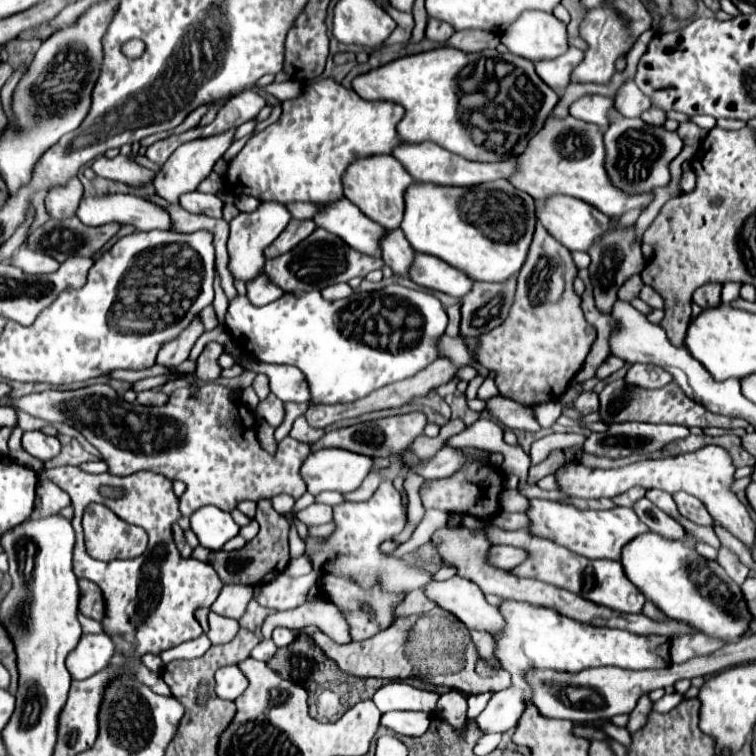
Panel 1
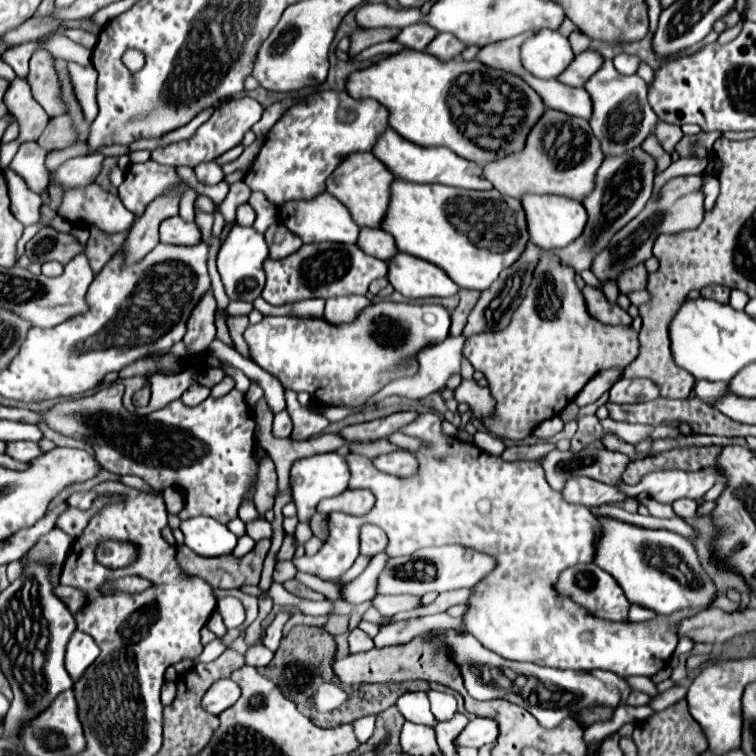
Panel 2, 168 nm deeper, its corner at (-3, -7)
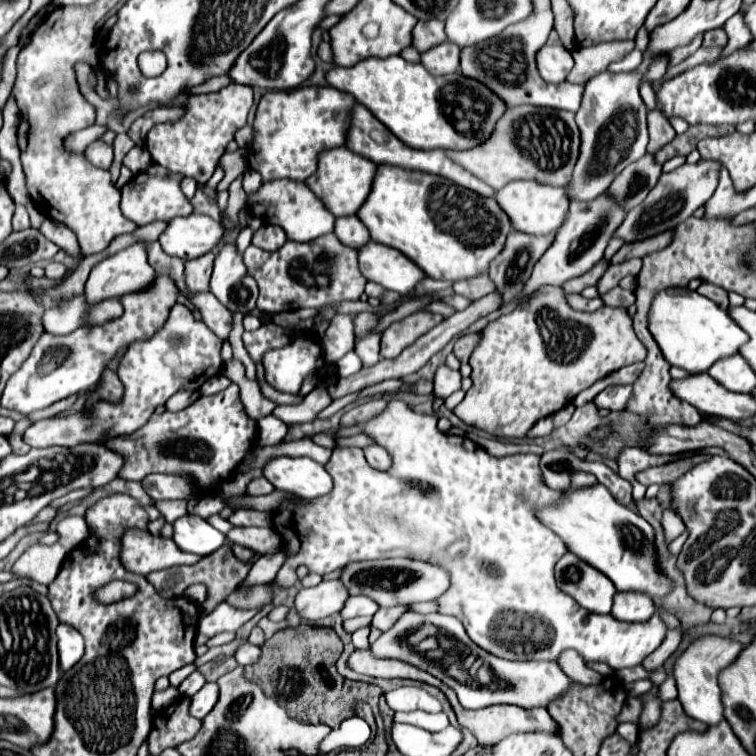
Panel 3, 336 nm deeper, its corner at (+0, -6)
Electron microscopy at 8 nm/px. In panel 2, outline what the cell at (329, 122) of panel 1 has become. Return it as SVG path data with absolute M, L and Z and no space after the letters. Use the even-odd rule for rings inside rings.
M322 90L312 92L304 100L294 102L280 120L272 126L272 130L266 136L266 142L262 144L250 174L244 176L244 182L252 190L260 190L266 194L266 198L280 206L288 200L310 200L316 194L326 190L326 178L334 172L334 168L352 152L370 152L376 138L388 128L388 110L378 104L372 98L352 98L348 92L336 92L336 90Z

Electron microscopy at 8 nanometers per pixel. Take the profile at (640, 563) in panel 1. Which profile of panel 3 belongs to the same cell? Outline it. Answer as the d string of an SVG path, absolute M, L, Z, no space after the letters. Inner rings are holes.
M603 485L577 491L569 489L565 493L565 499L559 505L551 505L541 511L539 519L551 531L557 531L571 553L605 573L613 581L617 591L639 591L653 599L663 599L673 591L673 581L659 567L655 529L641 515L617 503Z

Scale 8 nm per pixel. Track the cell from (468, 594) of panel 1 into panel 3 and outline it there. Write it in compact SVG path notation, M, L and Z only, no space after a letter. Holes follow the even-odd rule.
M357 595L345 603L345 609L341 613L345 619L349 619L349 617L357 617L357 615L375 615L377 611L379 611L377 603L373 603L369 597Z

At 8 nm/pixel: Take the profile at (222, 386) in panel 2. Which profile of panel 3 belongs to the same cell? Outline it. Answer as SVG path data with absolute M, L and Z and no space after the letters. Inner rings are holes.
M219 373L213 379L207 379L199 391L201 391L201 395L215 395L215 393L221 393L223 389L227 389L229 385L231 385L231 381L223 373Z

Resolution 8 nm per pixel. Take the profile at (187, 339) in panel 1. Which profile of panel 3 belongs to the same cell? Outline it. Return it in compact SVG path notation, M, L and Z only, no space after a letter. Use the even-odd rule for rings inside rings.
M205 253L203 257L197 257L197 259L185 263L185 283L189 289L189 297L195 293L207 293L209 291L213 259L215 259L213 253Z

